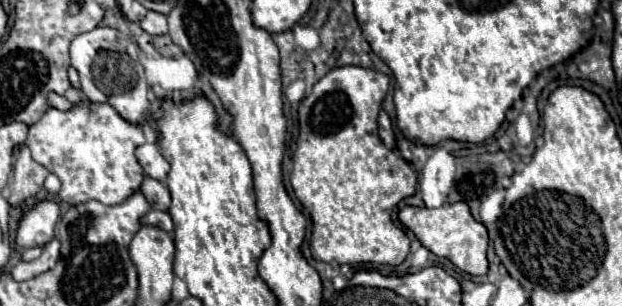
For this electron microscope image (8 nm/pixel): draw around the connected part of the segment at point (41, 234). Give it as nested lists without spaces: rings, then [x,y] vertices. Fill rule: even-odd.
[[[40,200],[20,218],[18,226],[18,246],[32,248],[46,244],[54,238],[54,228],[60,218],[60,204],[56,200]]]

